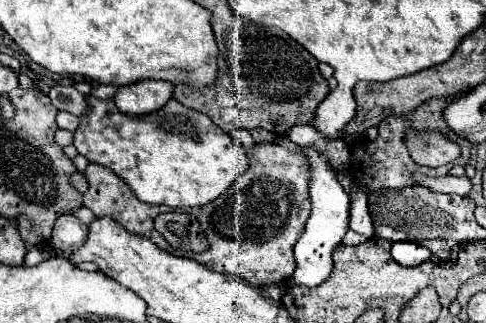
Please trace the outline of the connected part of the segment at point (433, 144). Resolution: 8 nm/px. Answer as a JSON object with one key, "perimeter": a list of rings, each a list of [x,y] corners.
{"perimeter":[[[406,131],[405,145],[413,161],[427,167],[439,167],[455,161],[461,153],[457,143],[447,141],[438,131]]]}

